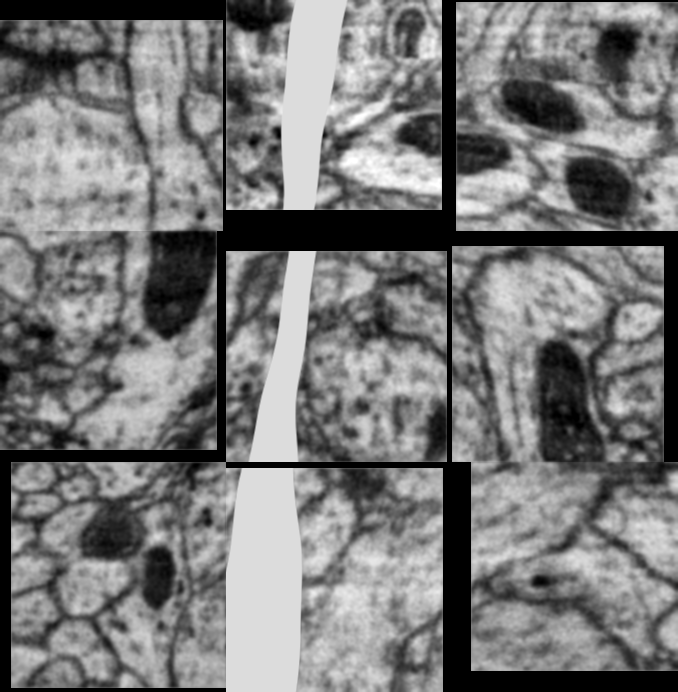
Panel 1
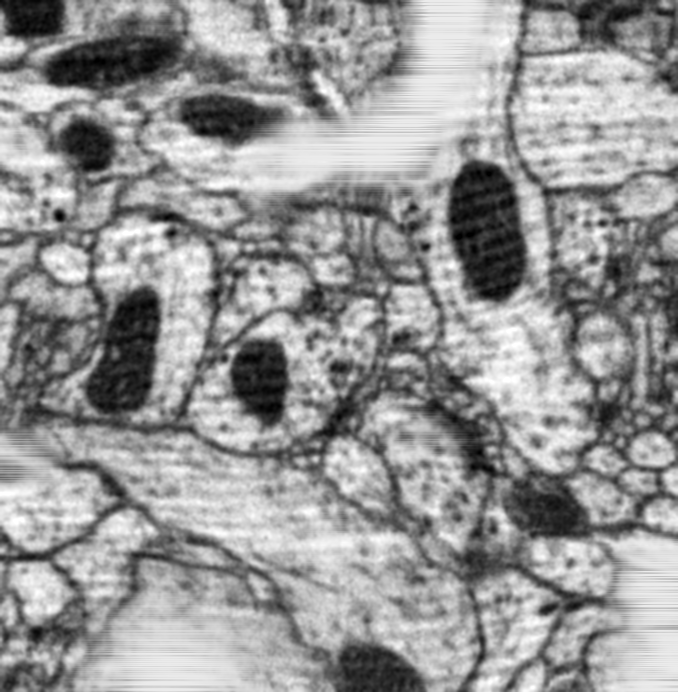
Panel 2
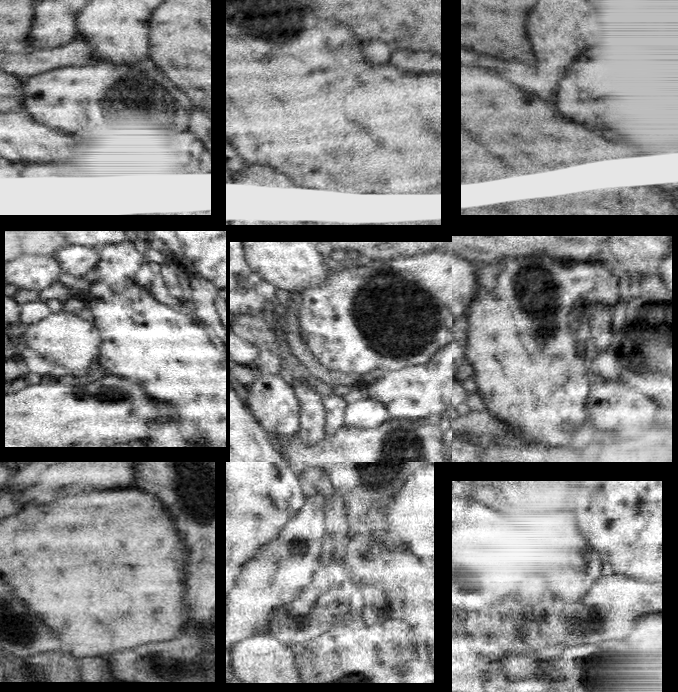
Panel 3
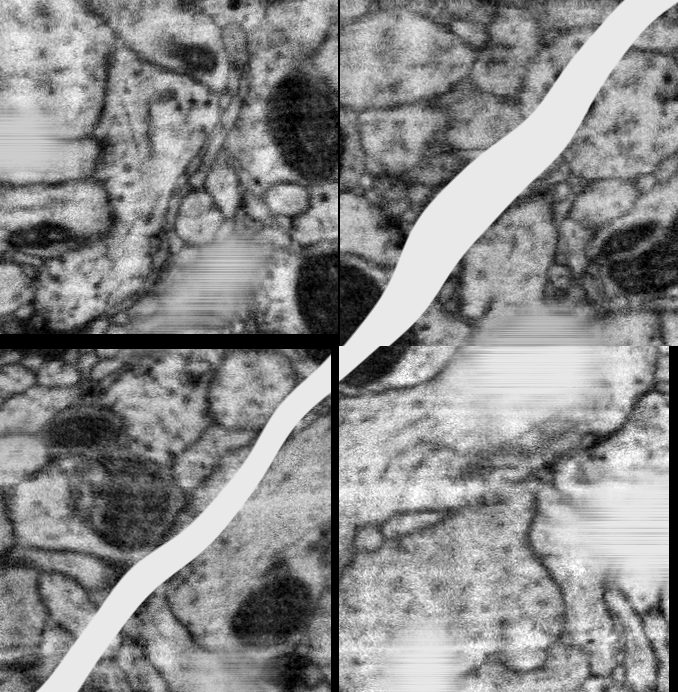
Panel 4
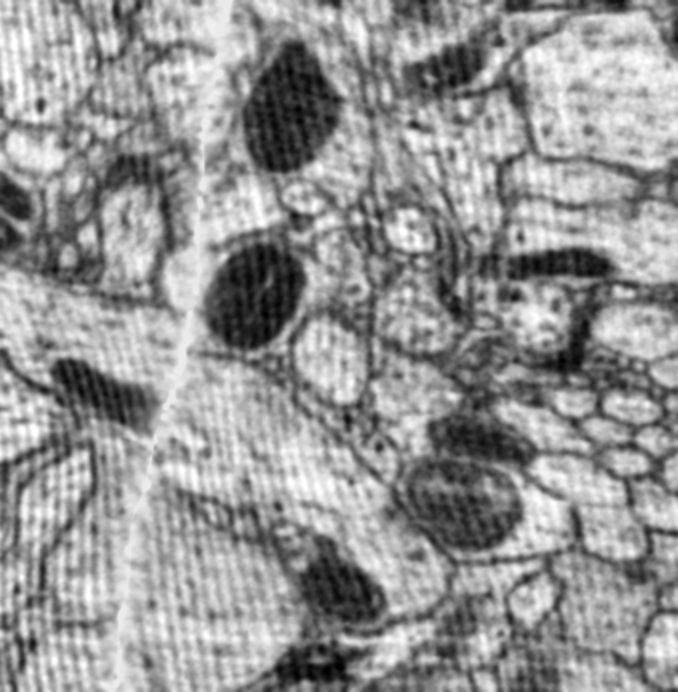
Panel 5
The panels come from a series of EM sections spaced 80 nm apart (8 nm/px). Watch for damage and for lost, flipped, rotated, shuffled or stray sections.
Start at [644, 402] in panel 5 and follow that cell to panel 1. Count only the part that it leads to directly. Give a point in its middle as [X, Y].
[36, 475]

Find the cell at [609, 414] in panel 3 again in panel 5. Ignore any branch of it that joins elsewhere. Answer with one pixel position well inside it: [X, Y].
[41, 153]

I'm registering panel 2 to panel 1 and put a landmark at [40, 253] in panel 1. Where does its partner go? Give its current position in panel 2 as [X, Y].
[625, 186]

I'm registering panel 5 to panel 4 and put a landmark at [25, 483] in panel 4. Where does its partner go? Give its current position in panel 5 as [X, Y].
[567, 504]

